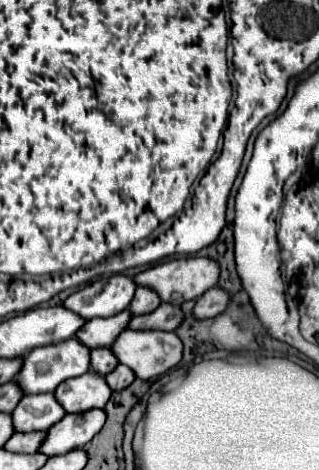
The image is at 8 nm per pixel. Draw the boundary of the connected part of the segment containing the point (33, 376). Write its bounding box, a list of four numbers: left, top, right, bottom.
[16,337,90,395]

